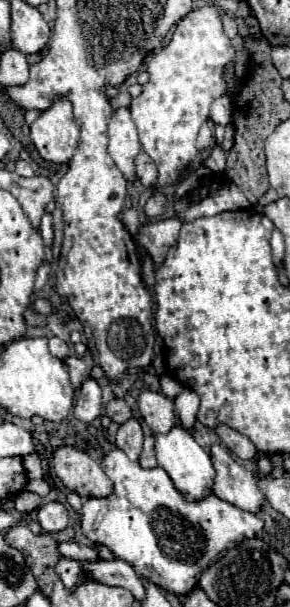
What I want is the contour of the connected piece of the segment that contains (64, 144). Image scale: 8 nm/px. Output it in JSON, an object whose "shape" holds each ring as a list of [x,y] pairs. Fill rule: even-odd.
{"shape":[[[67,100],[55,102],[31,124],[31,142],[43,160],[67,164],[79,142],[79,126]]]}

